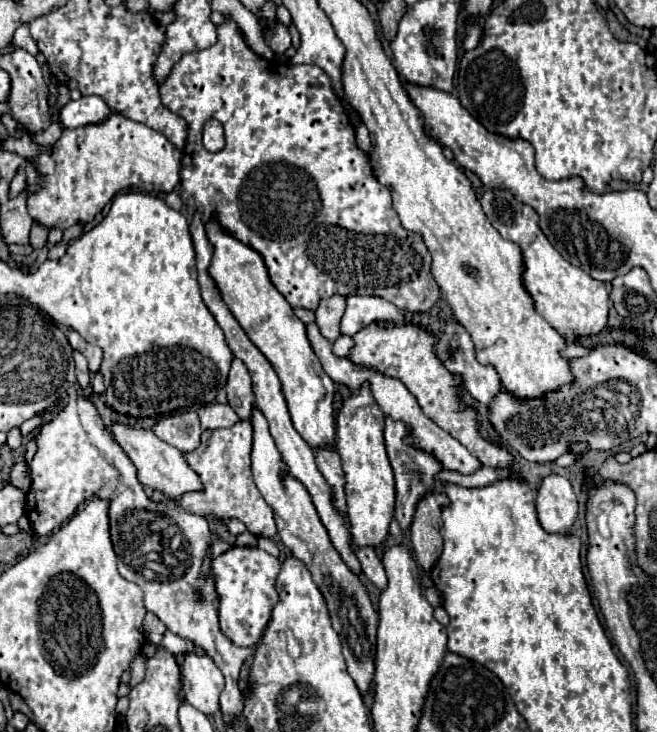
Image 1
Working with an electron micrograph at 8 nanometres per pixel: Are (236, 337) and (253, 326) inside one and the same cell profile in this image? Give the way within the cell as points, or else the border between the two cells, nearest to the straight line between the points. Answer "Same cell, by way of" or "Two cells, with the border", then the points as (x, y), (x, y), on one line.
Two cells, with the border (230, 309), (234, 318), (238, 320), (238, 324), (242, 326), (248, 338), (252, 340), (254, 346), (262, 354)

